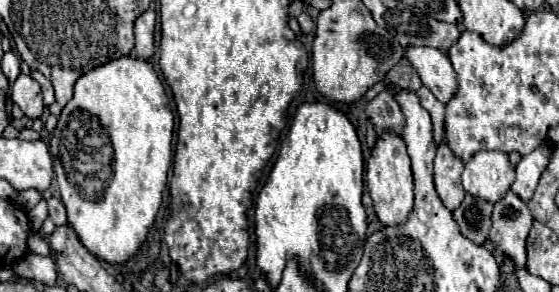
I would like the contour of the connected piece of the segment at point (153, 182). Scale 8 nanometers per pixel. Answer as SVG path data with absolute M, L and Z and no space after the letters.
M119 56L89 70L75 82L75 94L61 110L59 122L51 136L49 152L53 156L53 170L61 190L61 200L67 208L69 224L81 244L97 258L121 264L143 244L157 216L163 188L167 184L173 124L175 118L167 92L155 68L147 60L137 56Z

